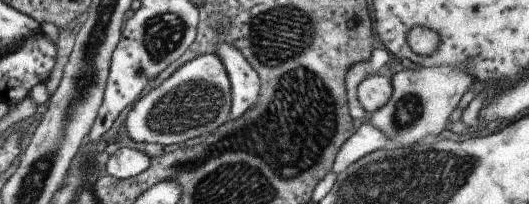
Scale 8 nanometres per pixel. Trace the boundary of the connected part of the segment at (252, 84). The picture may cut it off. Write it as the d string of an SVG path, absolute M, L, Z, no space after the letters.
M222 43L215 53L223 61L232 90L230 119L243 116L258 99L260 78L247 59L233 45Z

